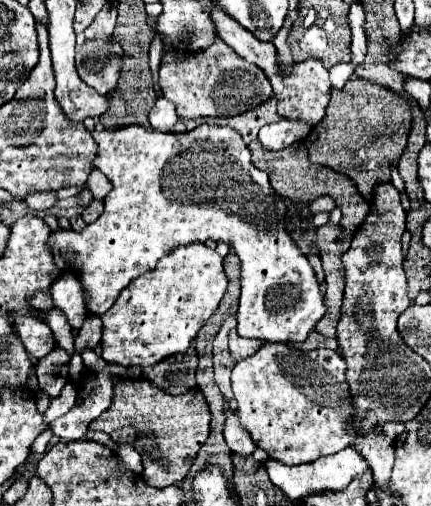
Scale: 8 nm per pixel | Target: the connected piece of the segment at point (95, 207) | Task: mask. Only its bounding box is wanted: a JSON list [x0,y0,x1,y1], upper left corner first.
[82,200,104,222]

